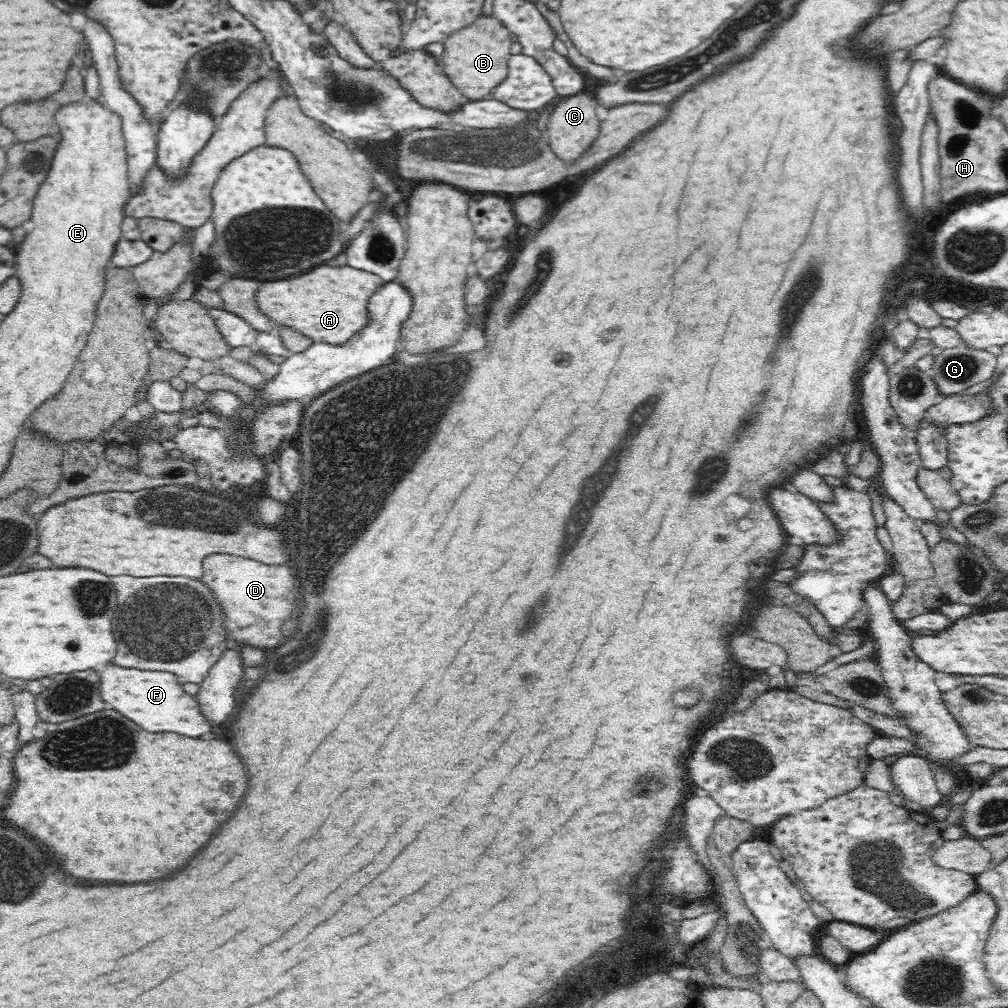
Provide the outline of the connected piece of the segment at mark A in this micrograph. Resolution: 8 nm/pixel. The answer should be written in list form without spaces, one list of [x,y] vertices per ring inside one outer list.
[[[320,266],[292,280],[266,282],[258,290],[255,299],[262,313],[276,325],[286,324],[316,342],[340,346],[366,328],[370,322],[370,296],[384,284],[383,280],[378,280],[378,276],[370,272],[346,266]]]

